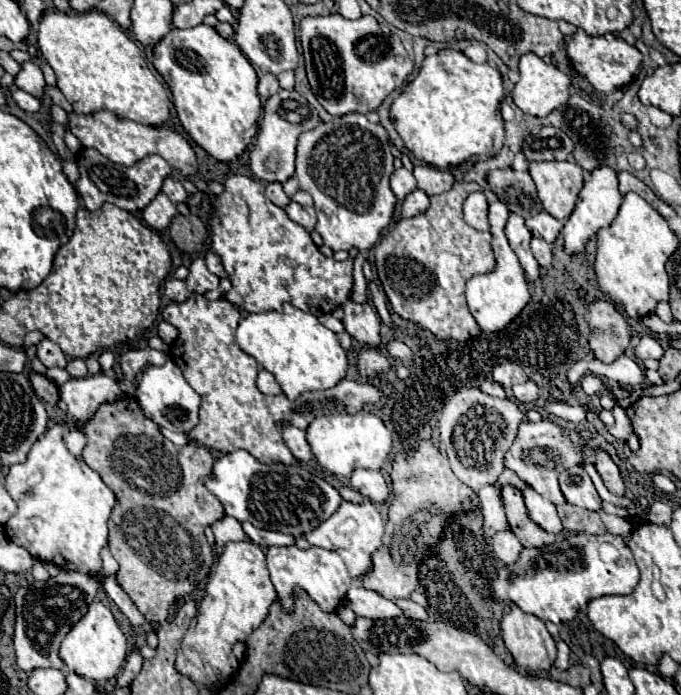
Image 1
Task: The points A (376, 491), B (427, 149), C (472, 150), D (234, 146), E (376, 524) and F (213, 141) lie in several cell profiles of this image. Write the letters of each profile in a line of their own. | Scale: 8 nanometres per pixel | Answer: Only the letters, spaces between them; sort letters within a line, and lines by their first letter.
A
B C
D F
E

